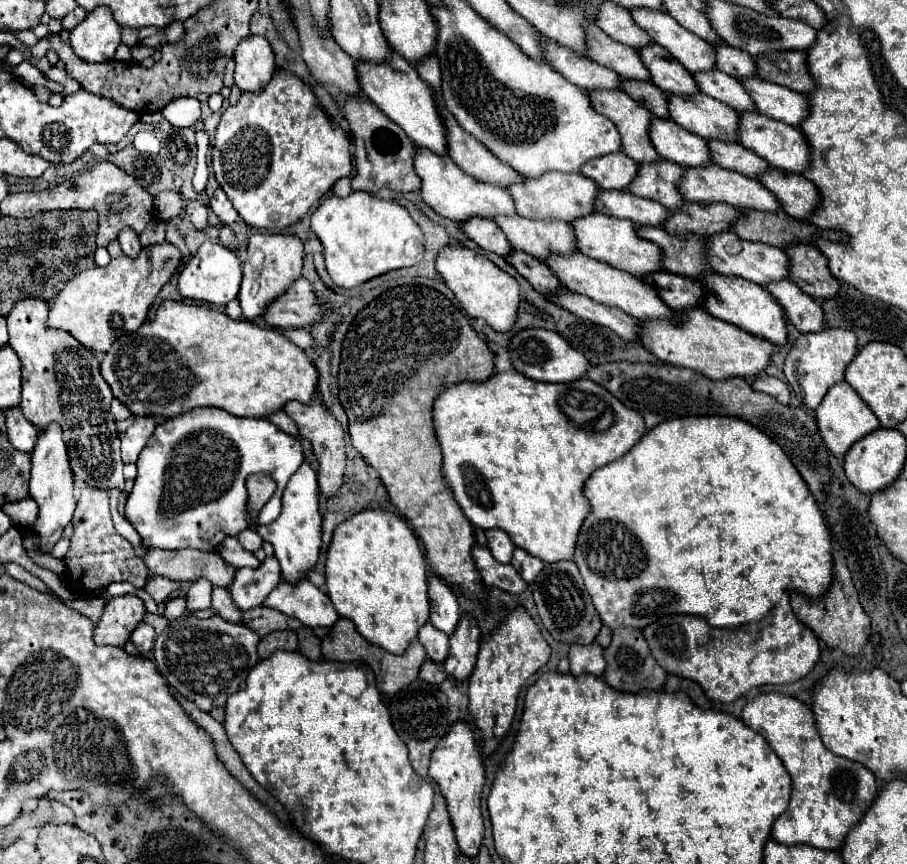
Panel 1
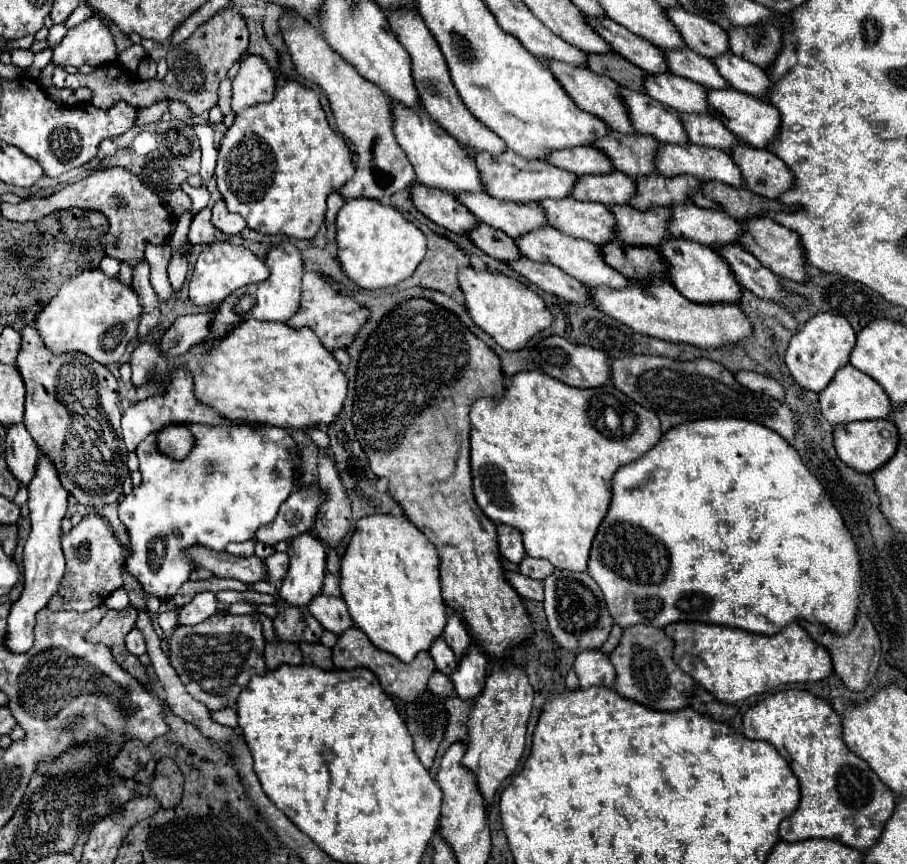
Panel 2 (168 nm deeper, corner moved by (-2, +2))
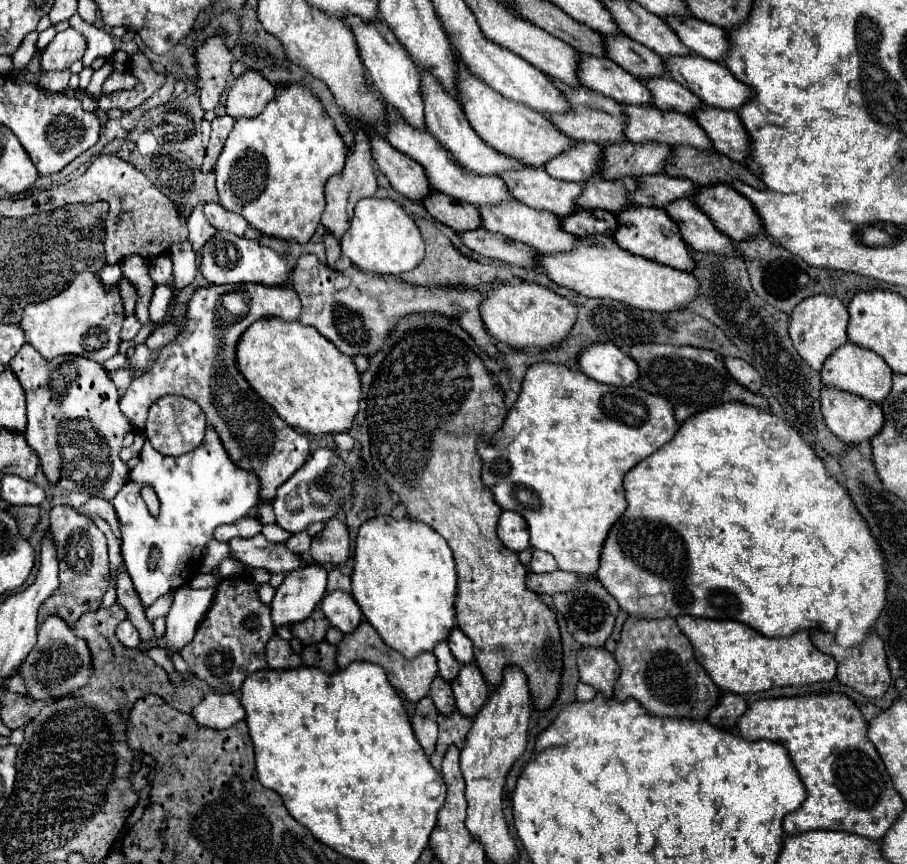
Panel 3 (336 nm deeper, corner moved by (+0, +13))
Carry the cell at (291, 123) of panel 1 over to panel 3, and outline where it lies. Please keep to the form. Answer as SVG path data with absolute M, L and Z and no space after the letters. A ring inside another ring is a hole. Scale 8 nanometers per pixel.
M298 84L284 86L278 90L276 98L264 108L256 118L240 118L226 140L226 146L214 168L216 188L220 204L228 212L236 212L246 218L246 222L264 236L294 240L304 246L316 232L320 216L324 210L324 186L326 180L342 172L346 160L346 146L334 128L334 122L326 114L320 100Z

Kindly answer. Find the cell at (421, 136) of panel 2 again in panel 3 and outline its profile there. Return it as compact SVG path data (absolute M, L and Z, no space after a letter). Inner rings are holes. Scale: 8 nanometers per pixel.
M352 20L352 24L348 26L356 38L360 58L378 94L384 96L384 100L388 100L392 106L396 106L396 110L404 116L410 126L424 128L424 100L420 94L420 74L416 64L412 64L408 52L404 52L404 46L396 40L394 32L388 28L388 24L380 20L376 20L376 24L360 24L360 20Z

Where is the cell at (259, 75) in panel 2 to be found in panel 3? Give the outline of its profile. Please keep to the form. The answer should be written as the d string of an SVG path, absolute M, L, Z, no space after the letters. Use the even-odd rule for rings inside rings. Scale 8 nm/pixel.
M248 70L240 78L236 78L236 84L228 90L226 98L226 114L234 120L238 118L252 118L262 112L262 108L272 100L276 94L276 88L260 76L260 72Z

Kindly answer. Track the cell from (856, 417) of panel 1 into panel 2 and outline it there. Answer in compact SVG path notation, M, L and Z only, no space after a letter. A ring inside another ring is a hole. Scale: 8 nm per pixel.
M852 365L842 367L832 383L820 393L820 409L824 419L832 425L846 425L850 421L874 421L874 419L888 419L890 415L890 401L886 397L886 393L882 391L882 387L870 379L868 375L864 375L862 371L854 369Z

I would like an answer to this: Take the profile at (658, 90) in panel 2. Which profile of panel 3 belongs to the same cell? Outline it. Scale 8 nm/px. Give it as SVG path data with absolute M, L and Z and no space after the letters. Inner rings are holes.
M606 36L604 38L606 56L622 66L626 72L630 72L636 78L656 78L666 76L662 58L656 56L656 52L644 48L642 44L636 44L628 36Z

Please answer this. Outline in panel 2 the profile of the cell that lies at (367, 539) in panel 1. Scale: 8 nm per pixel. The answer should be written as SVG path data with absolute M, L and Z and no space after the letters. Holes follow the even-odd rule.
M368 515L356 523L340 561L340 591L352 621L382 651L388 651L410 663L416 653L428 651L446 625L446 603L440 595L438 553L434 545L406 519L394 515Z

